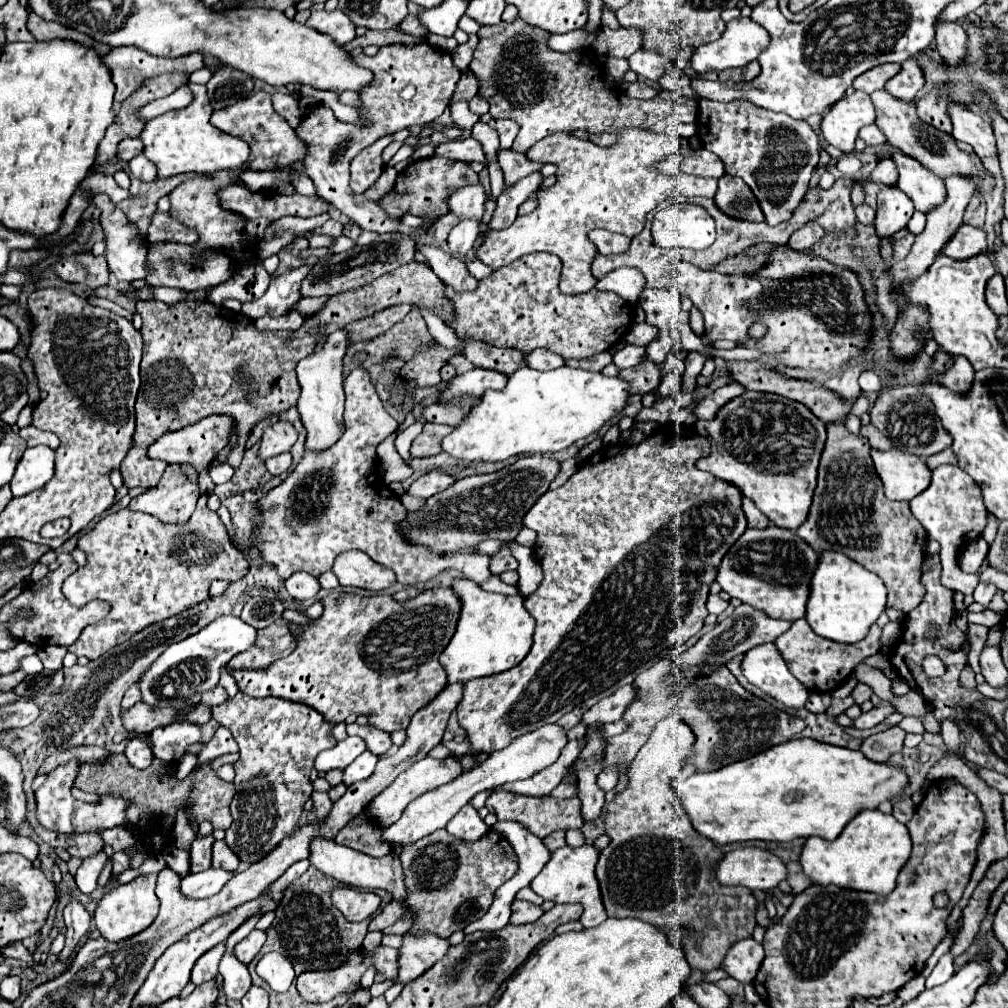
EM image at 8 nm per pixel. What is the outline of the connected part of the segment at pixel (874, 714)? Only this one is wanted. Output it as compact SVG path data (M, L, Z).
M882 700L876 708L872 708L870 712L866 712L866 714L862 714L860 718L856 718L854 720L854 726L856 728L874 728L874 726L878 726L880 722L884 722L890 714L894 714L896 712L896 708L894 708L894 704L892 702L888 702L888 700Z

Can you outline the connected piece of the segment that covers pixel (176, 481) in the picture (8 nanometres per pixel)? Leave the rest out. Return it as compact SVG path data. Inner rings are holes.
M176 464L176 466L166 466L166 472L162 474L158 486L142 492L140 496L132 498L130 502L130 510L136 510L136 512L146 512L146 514L152 514L156 516L158 520L162 522L176 522L176 524L182 524L186 520L190 520L194 508L196 508L196 502L198 502L198 496L200 496L200 488L198 488L198 472L194 466L190 464Z

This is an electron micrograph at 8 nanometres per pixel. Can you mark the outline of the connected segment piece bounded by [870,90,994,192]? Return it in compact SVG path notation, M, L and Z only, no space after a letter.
M878 90L872 96L874 108L878 112L878 120L876 126L884 132L884 136L888 138L888 142L898 148L900 152L904 152L906 156L912 156L914 160L918 160L920 164L924 164L926 168L930 168L936 176L946 178L950 174L966 174L966 176L978 176L978 192L982 190L990 190L994 186L994 180L984 172L982 162L978 160L978 156L974 156L974 152L966 152L962 146L958 146L958 142L950 136L940 132L938 128L922 122L916 114L916 102L904 102L894 98L892 94L888 94L886 90Z

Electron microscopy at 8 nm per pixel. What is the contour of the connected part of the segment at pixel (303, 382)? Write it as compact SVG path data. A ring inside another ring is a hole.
M336 330L322 342L320 350L302 358L296 366L298 382L302 394L298 398L298 412L302 416L304 428L308 432L306 448L308 450L326 450L338 440L344 432L342 428L342 412L344 412L344 374L342 374L342 360L346 356L350 342L346 330Z

